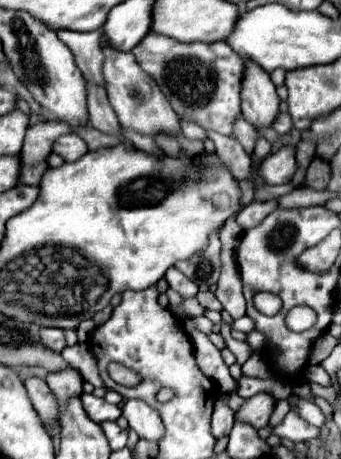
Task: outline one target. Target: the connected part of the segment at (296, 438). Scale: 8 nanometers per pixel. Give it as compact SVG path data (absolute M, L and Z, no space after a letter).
M292 394L288 398L290 402L290 412L286 414L286 418L282 420L282 424L272 428L272 434L276 436L284 436L284 438L290 438L292 442L308 442L312 438L318 436L318 428L308 424L304 418L300 418L296 412L292 412L292 400L300 400L300 396Z

